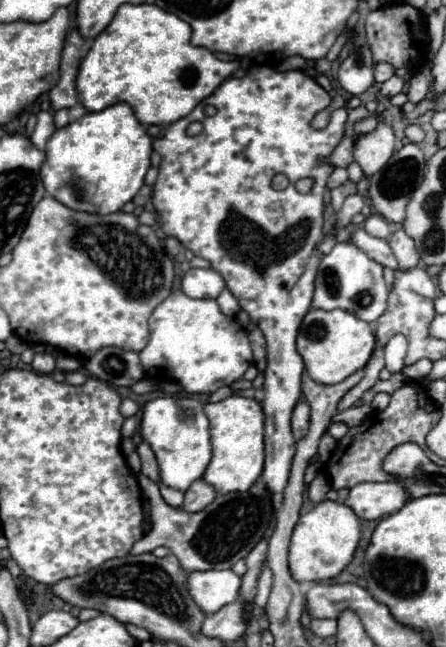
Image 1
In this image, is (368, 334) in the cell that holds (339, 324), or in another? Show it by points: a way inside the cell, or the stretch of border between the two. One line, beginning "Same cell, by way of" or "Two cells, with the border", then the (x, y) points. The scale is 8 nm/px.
Same cell, by way of (357, 341)

